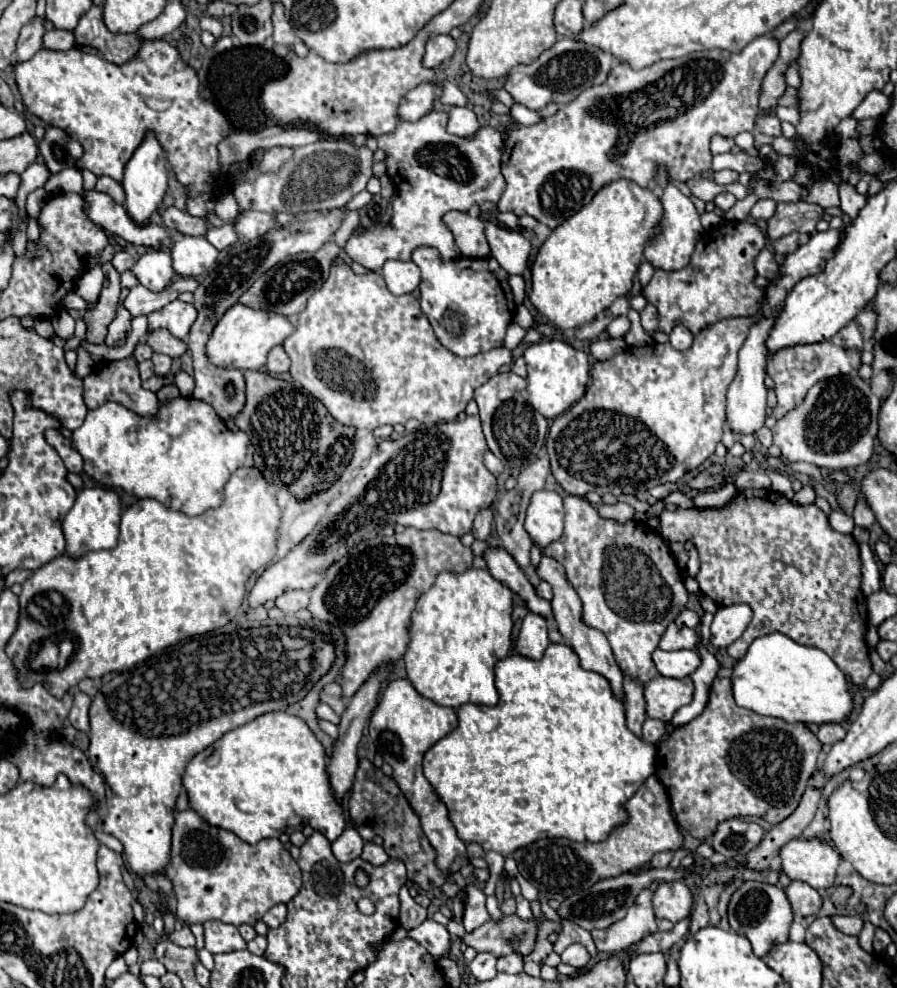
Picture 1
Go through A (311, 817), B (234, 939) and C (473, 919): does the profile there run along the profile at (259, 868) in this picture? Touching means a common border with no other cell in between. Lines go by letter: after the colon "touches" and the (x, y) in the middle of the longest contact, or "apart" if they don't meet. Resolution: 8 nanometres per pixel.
A: touches (230, 830)
B: touches (221, 922)
C: apart

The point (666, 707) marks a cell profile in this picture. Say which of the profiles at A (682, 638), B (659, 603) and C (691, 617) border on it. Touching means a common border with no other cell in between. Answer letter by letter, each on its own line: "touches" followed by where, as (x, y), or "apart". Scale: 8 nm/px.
A: apart
B: touches (652, 678)
C: apart

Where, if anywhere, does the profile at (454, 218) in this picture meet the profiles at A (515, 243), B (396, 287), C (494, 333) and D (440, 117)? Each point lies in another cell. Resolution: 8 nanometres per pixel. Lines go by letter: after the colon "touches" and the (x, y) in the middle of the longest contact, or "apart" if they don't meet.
A: touches (486, 238)
B: apart
C: touches (474, 258)
D: touches (450, 230)

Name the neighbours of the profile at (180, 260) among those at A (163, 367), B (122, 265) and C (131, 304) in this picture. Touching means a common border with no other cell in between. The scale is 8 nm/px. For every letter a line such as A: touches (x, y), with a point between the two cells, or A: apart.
A: apart
B: apart
C: touches (190, 276)

